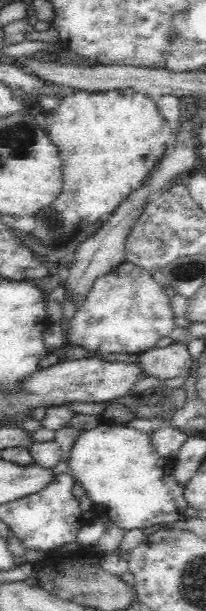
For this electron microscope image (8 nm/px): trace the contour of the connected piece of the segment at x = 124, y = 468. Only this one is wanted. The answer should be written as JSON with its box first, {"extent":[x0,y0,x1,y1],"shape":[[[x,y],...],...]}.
{"extent":[68,422,189,532],"shape":[[[102,422],[94,430],[84,430],[76,439],[68,457],[68,469],[73,480],[80,482],[93,501],[95,511],[106,513],[125,532],[133,529],[146,529],[157,524],[173,524],[183,520],[189,503],[184,497],[184,485],[175,480],[172,460],[159,456],[150,442],[150,434],[128,428],[125,424]]]}

